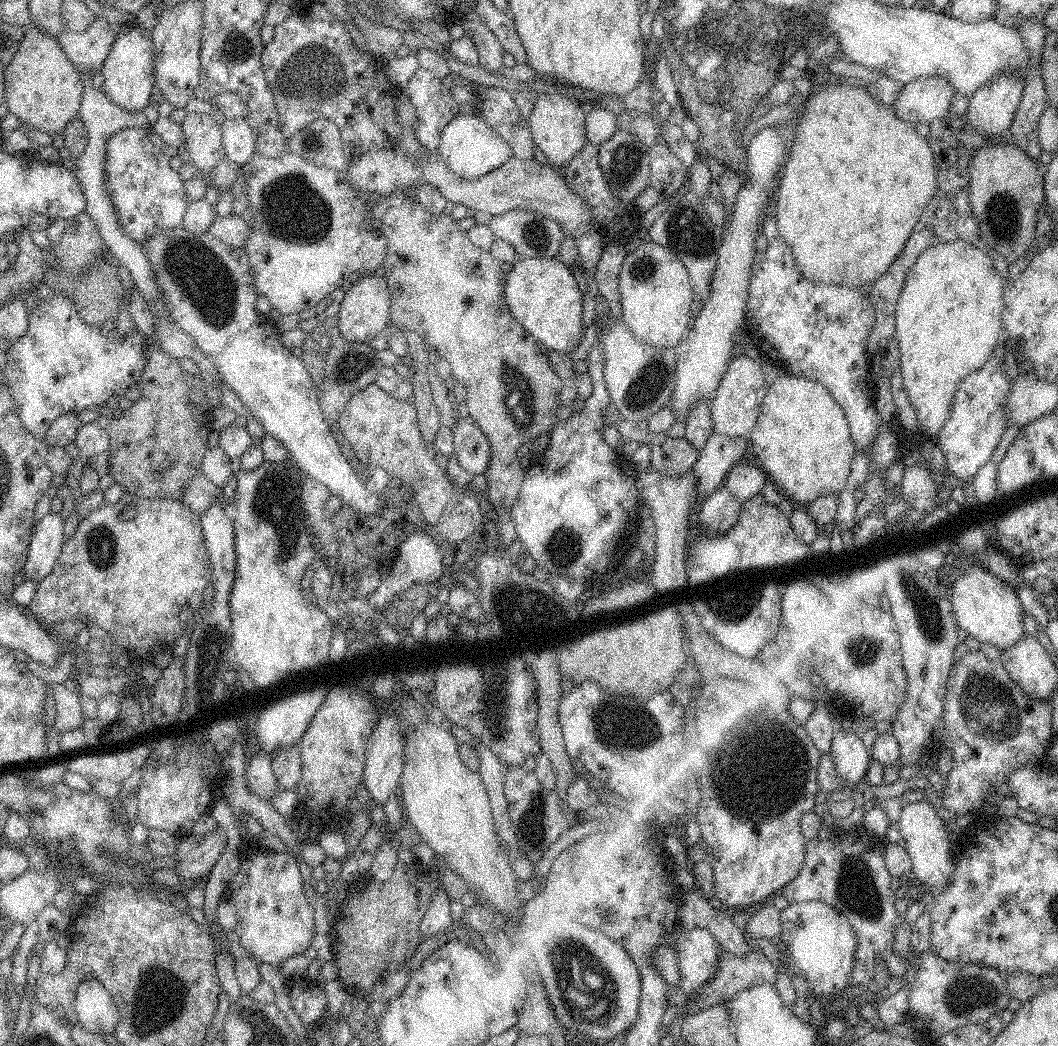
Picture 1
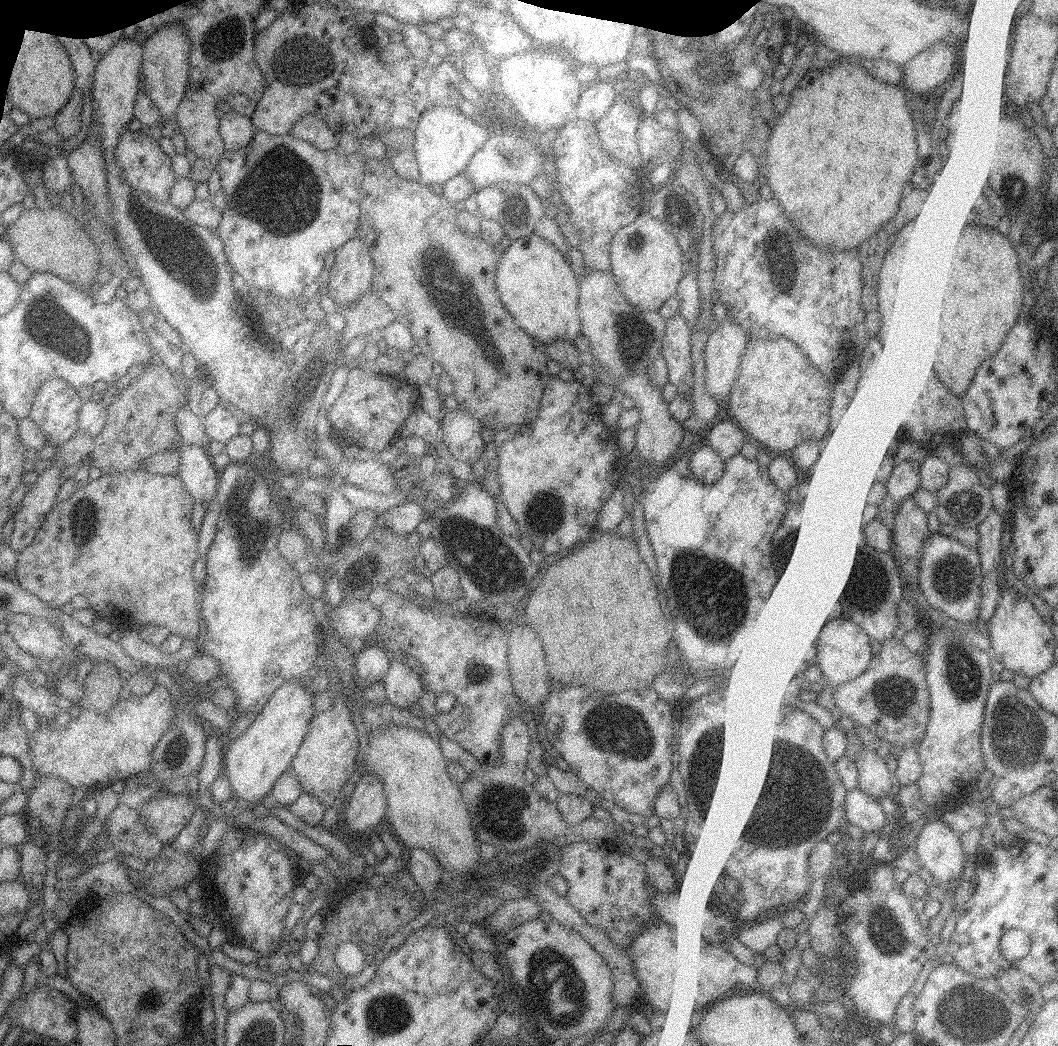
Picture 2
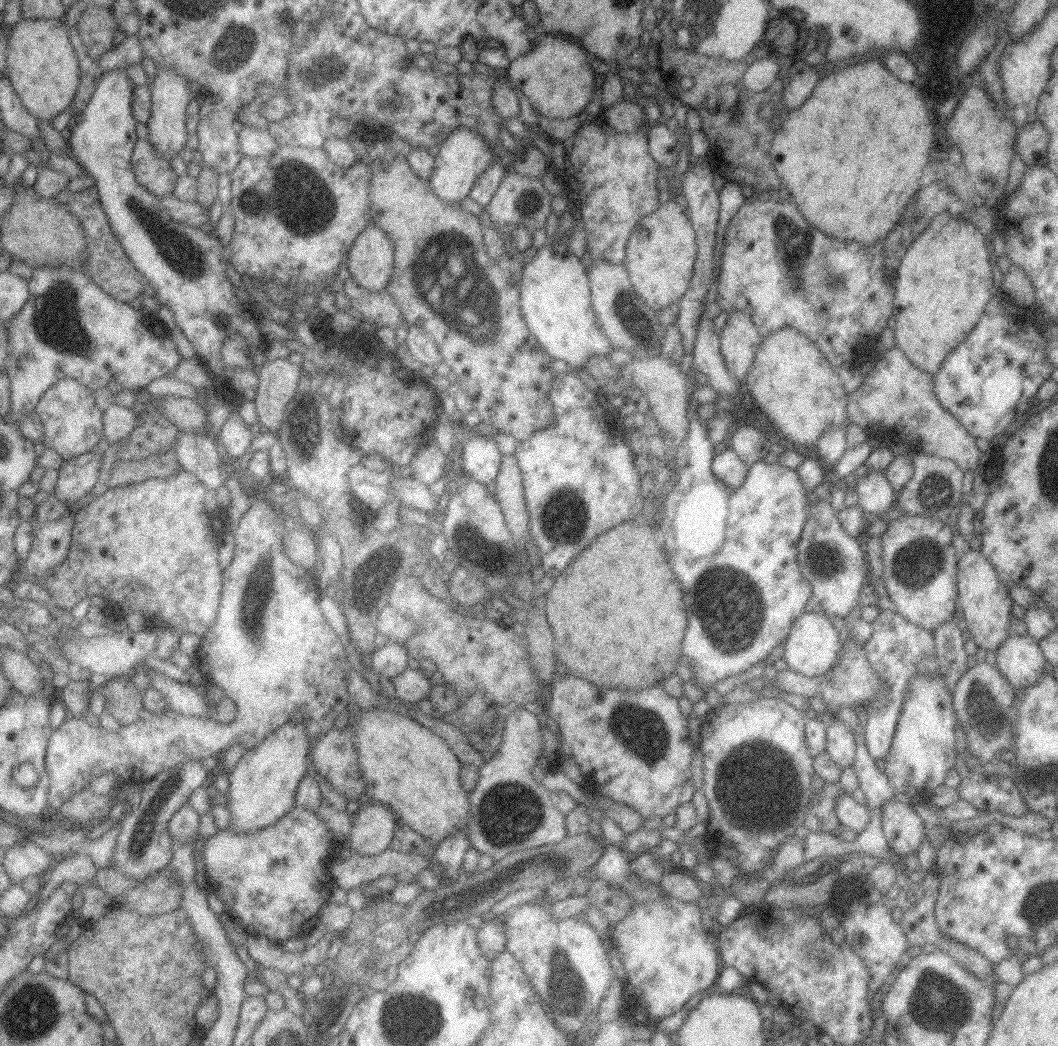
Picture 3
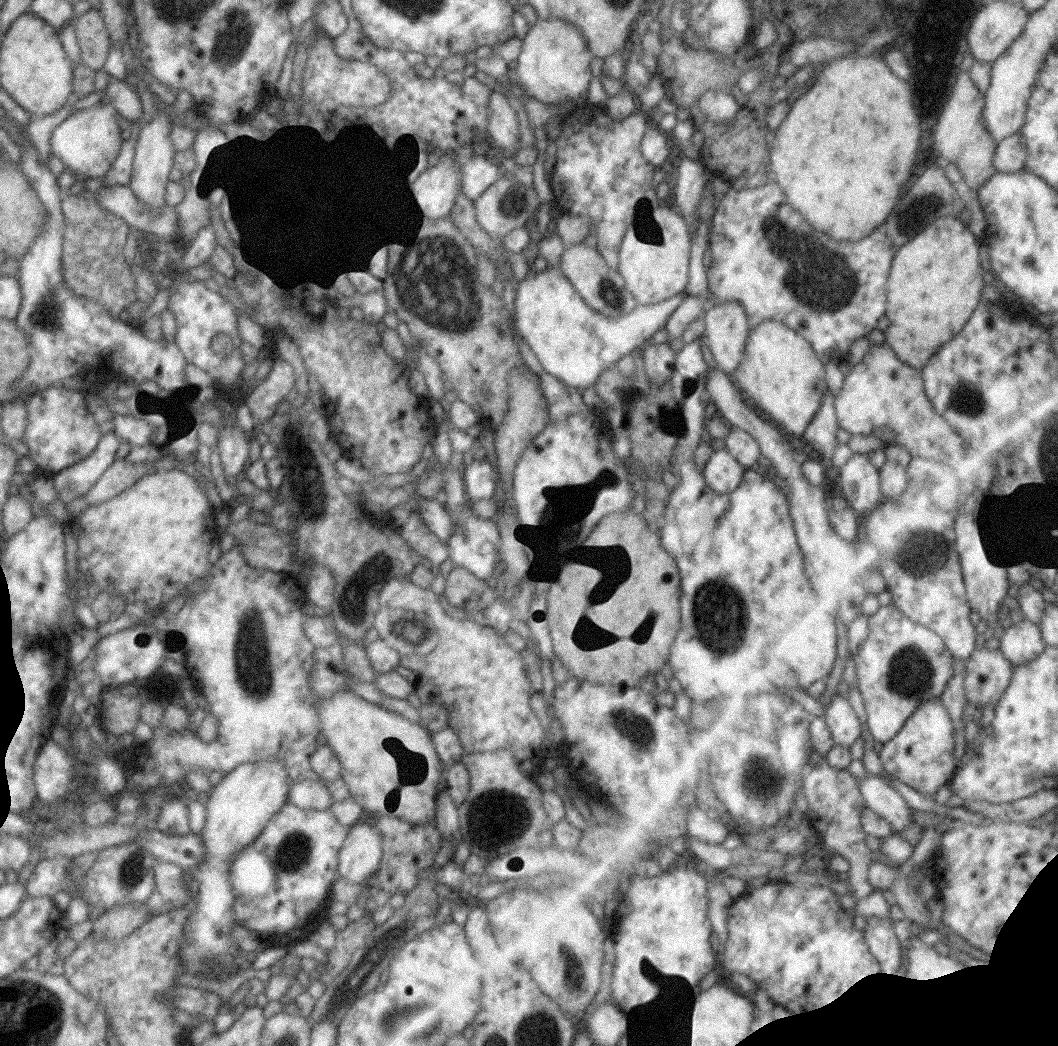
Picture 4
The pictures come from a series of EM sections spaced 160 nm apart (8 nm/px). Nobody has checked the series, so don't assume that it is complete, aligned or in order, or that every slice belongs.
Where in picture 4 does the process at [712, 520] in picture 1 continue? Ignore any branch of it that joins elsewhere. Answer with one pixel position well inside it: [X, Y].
[722, 473]

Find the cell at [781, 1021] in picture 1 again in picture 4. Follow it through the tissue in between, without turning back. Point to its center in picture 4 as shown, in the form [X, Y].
[718, 1021]

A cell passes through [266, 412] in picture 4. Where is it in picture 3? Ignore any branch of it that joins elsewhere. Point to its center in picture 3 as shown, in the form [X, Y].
[278, 379]

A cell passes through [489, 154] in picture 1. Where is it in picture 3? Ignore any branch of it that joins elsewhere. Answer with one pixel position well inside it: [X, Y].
[463, 156]

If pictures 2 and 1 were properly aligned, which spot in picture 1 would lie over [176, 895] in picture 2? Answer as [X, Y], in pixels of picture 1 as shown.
[182, 893]

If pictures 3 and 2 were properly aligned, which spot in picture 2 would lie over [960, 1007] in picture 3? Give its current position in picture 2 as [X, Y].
[986, 1016]

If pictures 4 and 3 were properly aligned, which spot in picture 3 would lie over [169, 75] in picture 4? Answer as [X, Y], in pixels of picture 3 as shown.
[174, 70]

